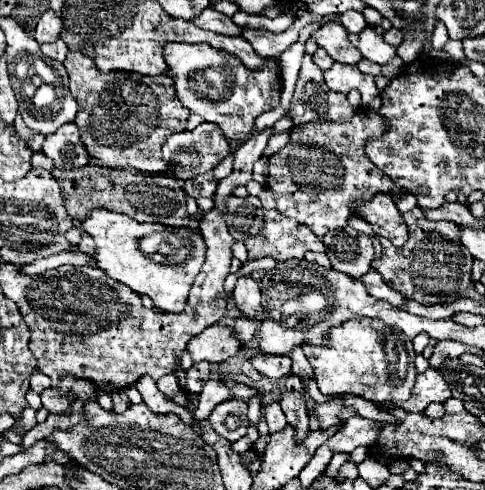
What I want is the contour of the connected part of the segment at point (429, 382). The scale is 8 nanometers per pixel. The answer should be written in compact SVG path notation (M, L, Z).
M428 369L426 373L416 375L416 383L412 387L412 395L408 401L396 403L396 401L388 401L380 405L380 411L392 411L394 407L400 407L408 413L424 413L424 409L430 403L444 403L452 397L448 383L440 377L440 373L436 369Z

